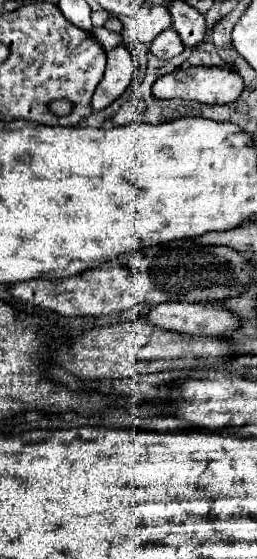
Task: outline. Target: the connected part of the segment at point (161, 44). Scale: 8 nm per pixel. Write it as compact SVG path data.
M168 28L164 32L160 32L158 38L154 38L154 42L150 44L150 52L162 60L168 60L168 58L174 58L178 56L180 52L184 50L184 44L180 40L180 36Z

